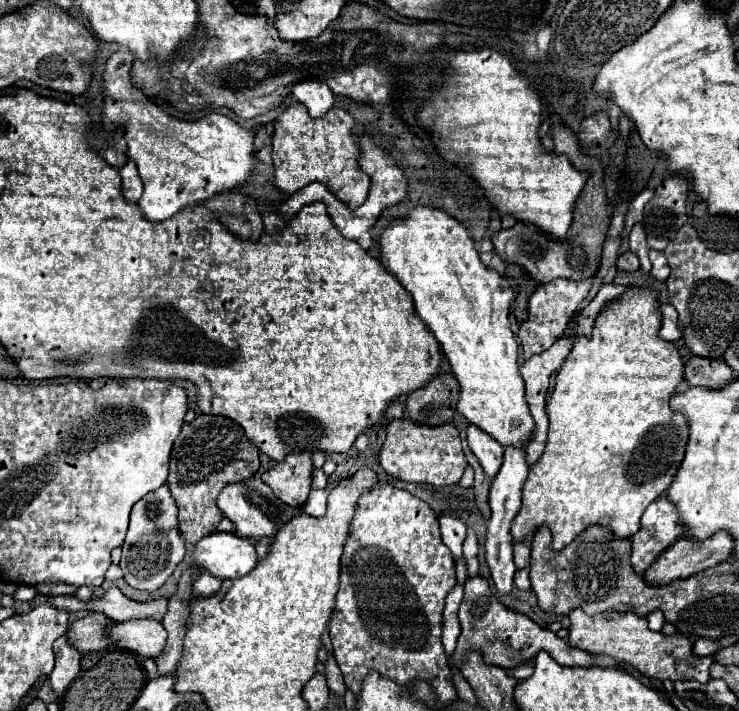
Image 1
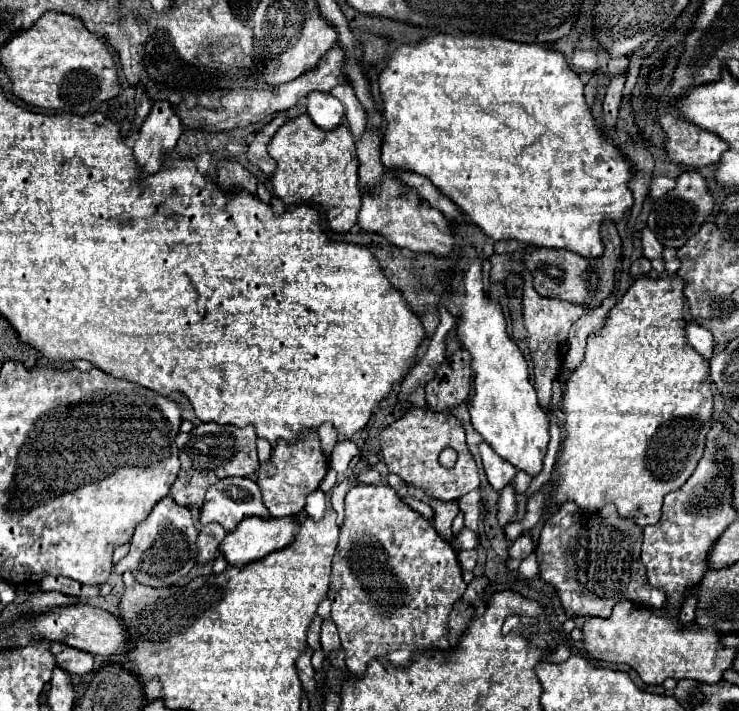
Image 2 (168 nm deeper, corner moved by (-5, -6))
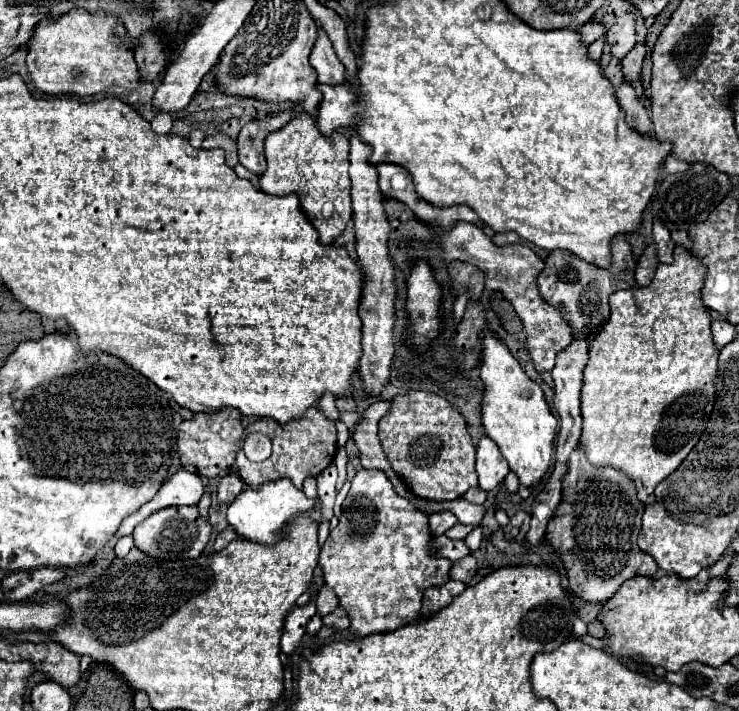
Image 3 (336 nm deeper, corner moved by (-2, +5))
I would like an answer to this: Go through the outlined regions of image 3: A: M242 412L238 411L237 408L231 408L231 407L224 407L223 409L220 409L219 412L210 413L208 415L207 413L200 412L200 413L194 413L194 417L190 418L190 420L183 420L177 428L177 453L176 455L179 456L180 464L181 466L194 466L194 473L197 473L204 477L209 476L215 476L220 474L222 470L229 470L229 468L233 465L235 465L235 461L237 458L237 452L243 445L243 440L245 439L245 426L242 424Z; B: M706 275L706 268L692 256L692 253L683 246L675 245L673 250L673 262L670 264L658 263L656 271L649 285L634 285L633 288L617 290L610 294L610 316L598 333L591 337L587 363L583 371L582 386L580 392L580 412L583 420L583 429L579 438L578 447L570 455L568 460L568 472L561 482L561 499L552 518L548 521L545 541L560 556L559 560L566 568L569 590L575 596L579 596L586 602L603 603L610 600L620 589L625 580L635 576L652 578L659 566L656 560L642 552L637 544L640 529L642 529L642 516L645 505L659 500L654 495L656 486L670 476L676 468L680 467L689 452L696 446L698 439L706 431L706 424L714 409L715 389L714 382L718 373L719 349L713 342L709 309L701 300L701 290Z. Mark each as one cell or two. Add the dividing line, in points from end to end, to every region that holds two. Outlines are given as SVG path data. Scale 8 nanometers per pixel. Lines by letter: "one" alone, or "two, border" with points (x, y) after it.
A: one
B: two, border (578, 446), (592, 464), (607, 465), (626, 475), (635, 486), (636, 497), (645, 504)

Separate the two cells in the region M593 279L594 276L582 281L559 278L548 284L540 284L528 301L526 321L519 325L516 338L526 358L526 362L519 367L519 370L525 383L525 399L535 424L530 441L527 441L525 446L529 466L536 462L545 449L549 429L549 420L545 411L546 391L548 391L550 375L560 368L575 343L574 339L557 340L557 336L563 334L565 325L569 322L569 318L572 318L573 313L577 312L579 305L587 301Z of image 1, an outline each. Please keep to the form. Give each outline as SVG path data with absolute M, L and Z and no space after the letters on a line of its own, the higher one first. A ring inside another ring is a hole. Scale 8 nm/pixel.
M594 276L582 281L559 278L548 284L540 284L536 288L528 301L527 319L519 325L516 336L526 360L549 349L556 342L557 336L563 334L569 318L572 318L573 313L577 312L582 302L587 301L593 279Z
M562 338L561 340L556 340L556 342L549 347L549 349L546 349L546 351L537 355L533 355L530 357L530 359L527 359L526 362L521 365L521 367L519 367L521 373L520 375L525 383L525 399L528 402L530 415L532 415L535 424L530 441L527 441L525 446L529 466L531 466L533 462L536 462L537 458L540 457L545 449L545 441L549 429L549 420L545 411L545 406L547 403L546 391L548 391L549 379L551 377L550 375L552 375L555 370L560 368L562 362L564 362L564 359L566 359L567 353L569 353L570 349L572 349L574 343L574 339Z

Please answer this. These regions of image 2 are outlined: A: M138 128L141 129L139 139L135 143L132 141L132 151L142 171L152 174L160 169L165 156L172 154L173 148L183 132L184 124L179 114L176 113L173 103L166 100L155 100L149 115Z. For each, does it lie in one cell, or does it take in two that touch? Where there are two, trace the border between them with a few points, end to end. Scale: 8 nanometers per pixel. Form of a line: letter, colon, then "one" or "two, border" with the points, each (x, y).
A: one

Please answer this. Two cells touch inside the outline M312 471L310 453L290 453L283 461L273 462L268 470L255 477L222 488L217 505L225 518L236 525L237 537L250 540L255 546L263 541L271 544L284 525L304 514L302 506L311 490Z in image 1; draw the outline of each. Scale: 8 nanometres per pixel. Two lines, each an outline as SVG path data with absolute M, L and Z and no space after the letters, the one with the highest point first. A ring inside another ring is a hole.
M290 453L283 461L273 462L258 476L282 503L302 507L311 490L312 471L310 453Z
M258 475L222 488L217 505L225 518L230 519L236 525L237 537L250 540L255 546L263 541L267 541L268 544L273 543L275 535L279 534L284 525L305 512L302 507L282 503Z

